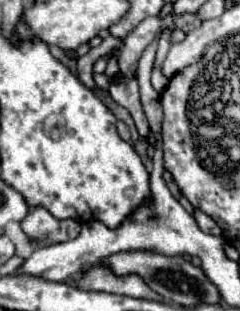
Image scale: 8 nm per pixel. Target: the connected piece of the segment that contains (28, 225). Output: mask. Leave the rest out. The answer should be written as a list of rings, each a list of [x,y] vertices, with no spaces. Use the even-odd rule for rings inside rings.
[[[31,207],[29,215],[21,221],[25,237],[33,243],[61,243],[79,235],[81,225],[73,219],[59,221],[43,207]]]

